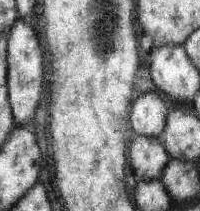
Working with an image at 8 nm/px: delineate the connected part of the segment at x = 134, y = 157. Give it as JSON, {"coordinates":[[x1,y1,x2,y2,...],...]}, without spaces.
{"coordinates":[[135,133,135,141,129,149,133,173,145,179,159,179,170,156,159,137,147,137]]}

